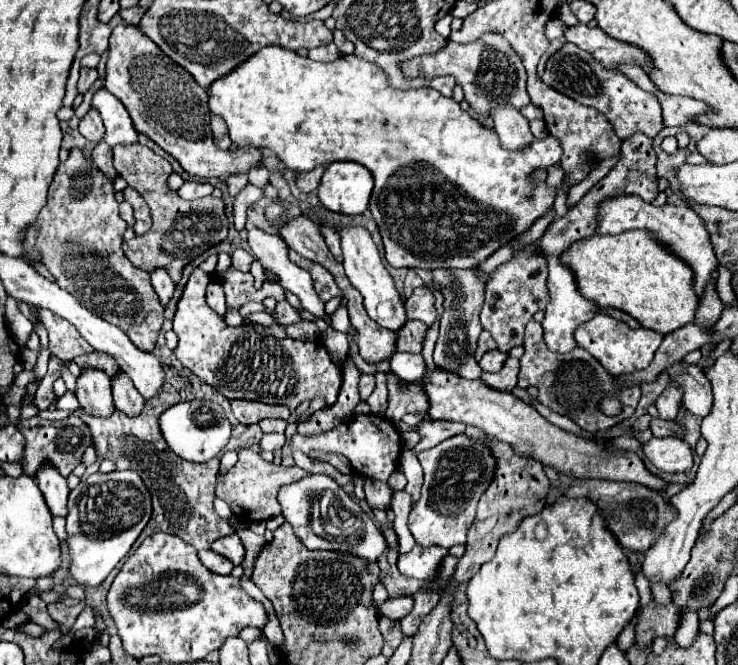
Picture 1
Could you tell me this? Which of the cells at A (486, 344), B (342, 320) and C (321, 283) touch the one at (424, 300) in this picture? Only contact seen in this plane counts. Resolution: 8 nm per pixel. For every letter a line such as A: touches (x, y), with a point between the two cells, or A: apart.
A: apart
B: apart
C: apart

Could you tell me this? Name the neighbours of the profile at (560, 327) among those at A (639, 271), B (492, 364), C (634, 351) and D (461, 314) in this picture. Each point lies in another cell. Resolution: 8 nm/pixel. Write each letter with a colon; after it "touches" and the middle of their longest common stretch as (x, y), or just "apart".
A: touches (576, 285)
B: apart
C: touches (578, 325)
D: apart

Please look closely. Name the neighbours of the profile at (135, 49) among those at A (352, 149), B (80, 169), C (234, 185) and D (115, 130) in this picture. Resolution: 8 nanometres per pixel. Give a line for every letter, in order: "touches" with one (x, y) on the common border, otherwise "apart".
A: touches (208, 103)
B: apart
C: touches (235, 173)
D: touches (124, 106)

